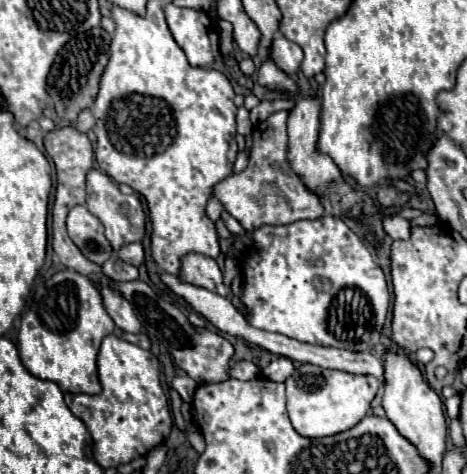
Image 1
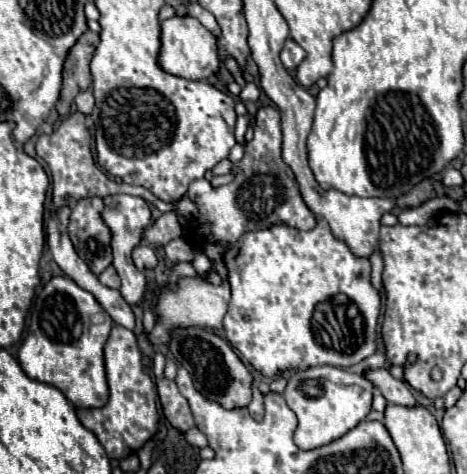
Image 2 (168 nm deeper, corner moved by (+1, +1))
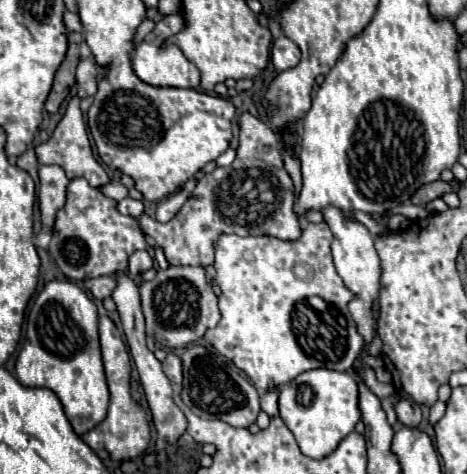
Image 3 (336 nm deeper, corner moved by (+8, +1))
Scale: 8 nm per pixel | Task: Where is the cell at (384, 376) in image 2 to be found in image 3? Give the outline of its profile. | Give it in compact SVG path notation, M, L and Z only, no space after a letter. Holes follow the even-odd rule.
M400 398L400 400L396 402L394 410L396 410L396 416L400 418L400 422L402 422L404 426L418 426L420 420L422 420L422 410L420 410L420 406L418 406L414 400L410 400L410 398Z

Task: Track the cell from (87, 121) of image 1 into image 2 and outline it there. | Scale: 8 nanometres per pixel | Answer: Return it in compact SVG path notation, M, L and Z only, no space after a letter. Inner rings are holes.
M91 90L79 92L77 98L75 98L75 106L77 106L77 110L81 110L83 114L91 114L91 110L93 110L93 92L91 92Z

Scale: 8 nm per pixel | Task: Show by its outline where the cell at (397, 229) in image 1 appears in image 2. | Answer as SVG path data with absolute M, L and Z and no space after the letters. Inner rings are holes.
M378 247L375 248L375 254L369 258L371 262L371 284L383 292L383 284L381 284L381 272L383 272L383 260Z

